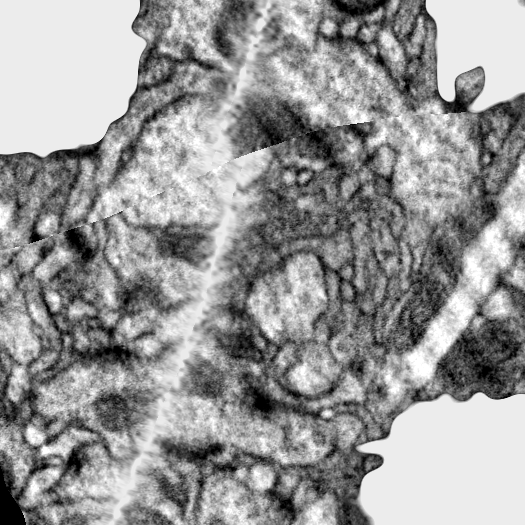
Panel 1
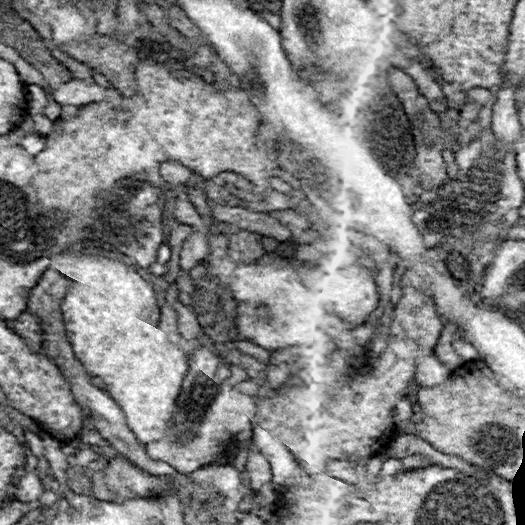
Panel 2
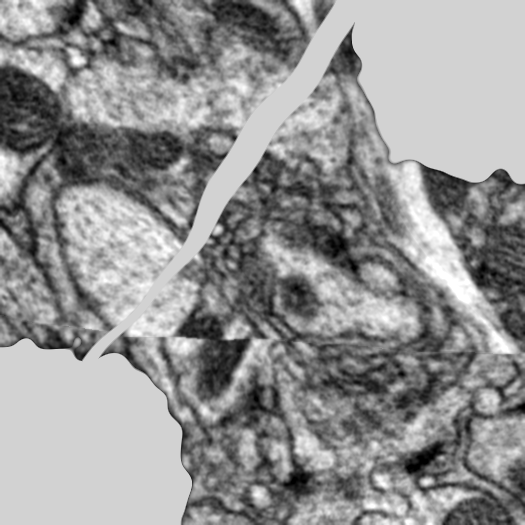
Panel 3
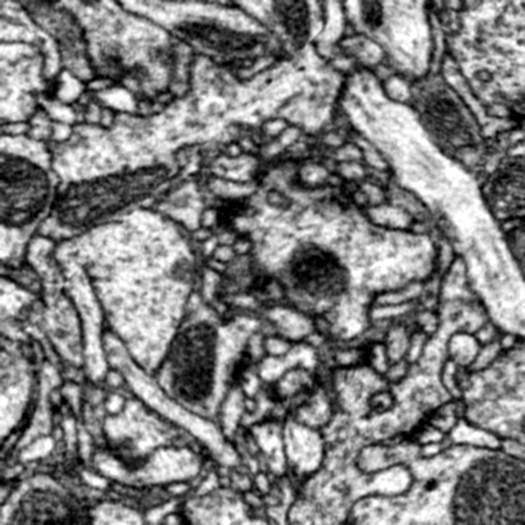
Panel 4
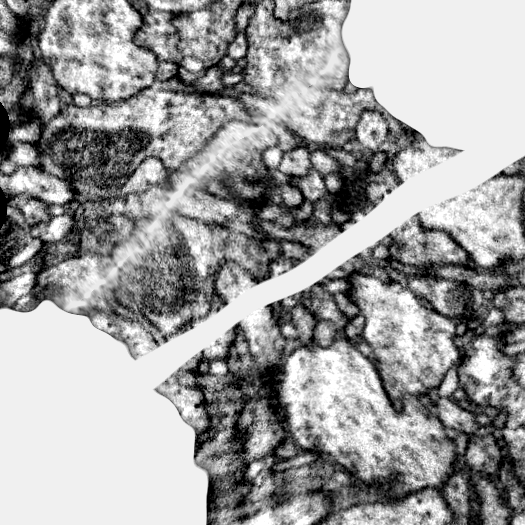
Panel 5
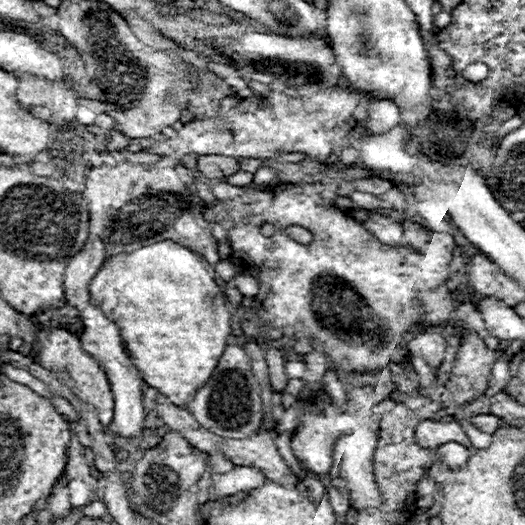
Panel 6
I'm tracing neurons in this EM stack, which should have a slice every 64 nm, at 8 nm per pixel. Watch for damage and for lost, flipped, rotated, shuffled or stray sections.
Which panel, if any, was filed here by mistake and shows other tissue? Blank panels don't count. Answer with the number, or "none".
5

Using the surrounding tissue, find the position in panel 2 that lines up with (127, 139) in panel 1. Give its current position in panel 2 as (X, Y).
(84, 376)

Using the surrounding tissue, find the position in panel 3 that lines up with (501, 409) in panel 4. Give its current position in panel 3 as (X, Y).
(500, 455)

